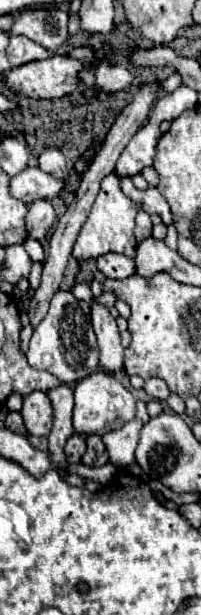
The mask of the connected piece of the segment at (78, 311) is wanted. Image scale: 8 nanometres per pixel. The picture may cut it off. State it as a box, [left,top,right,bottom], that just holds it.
[27,291,99,383]

